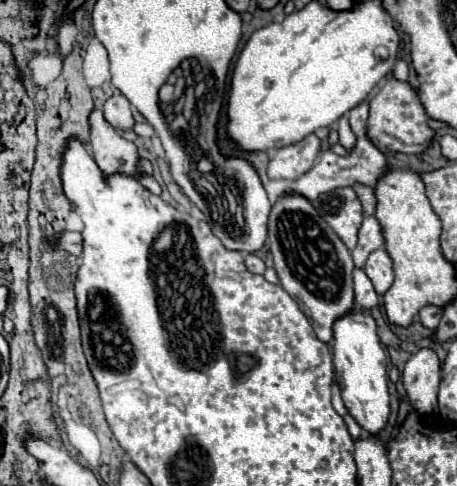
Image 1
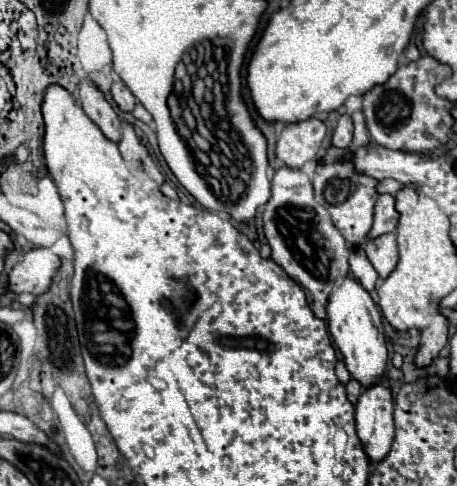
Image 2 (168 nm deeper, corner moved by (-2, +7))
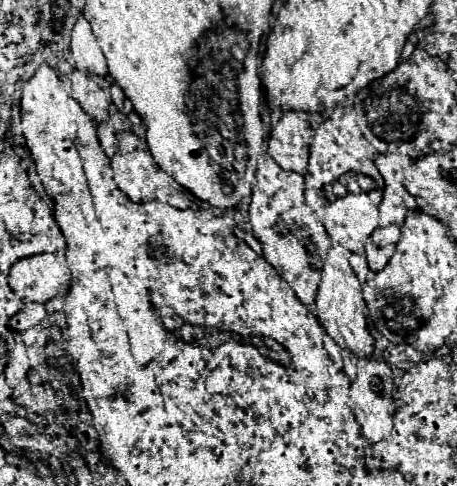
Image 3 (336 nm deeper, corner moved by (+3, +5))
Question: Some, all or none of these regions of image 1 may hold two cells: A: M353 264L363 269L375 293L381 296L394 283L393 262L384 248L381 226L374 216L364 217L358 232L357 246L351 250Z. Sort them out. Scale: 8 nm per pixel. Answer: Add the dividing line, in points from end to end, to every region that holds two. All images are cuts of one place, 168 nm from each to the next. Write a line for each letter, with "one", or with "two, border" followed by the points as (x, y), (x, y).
A: two, border (383, 247), (376, 248), (368, 256), (363, 268)

